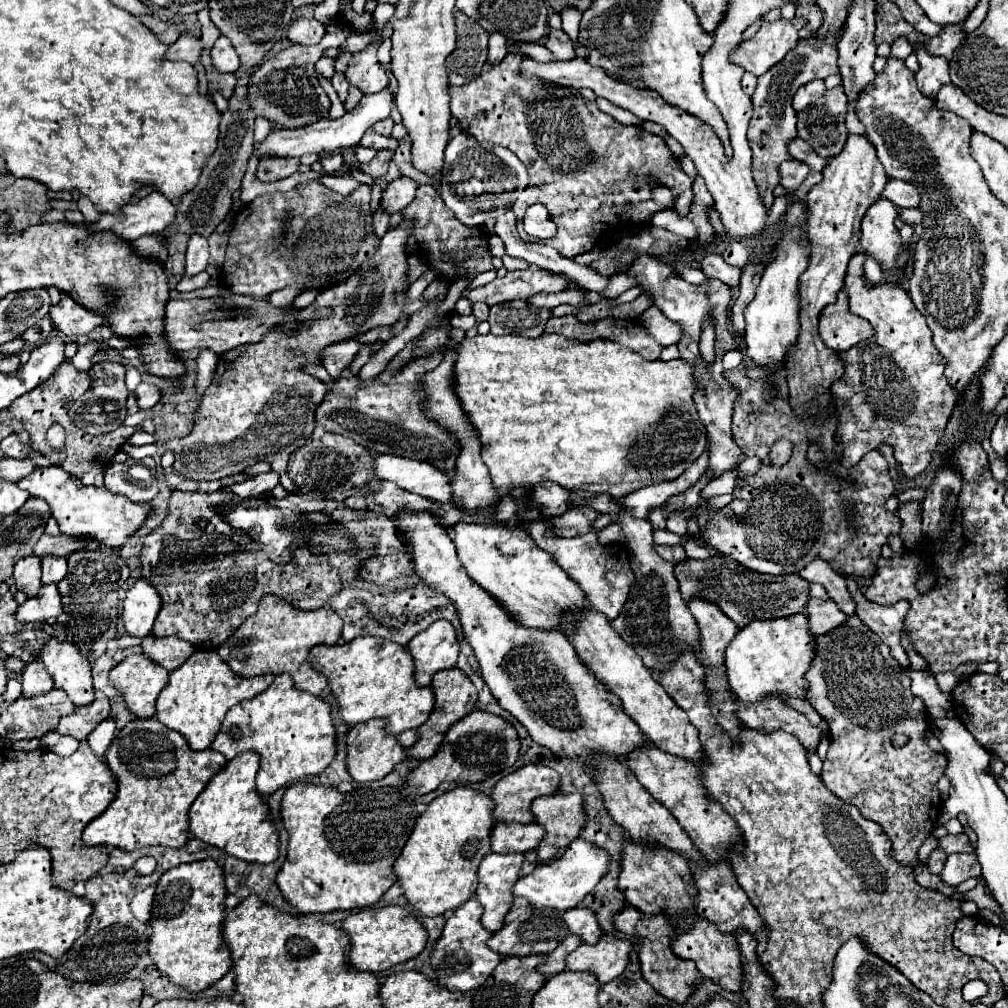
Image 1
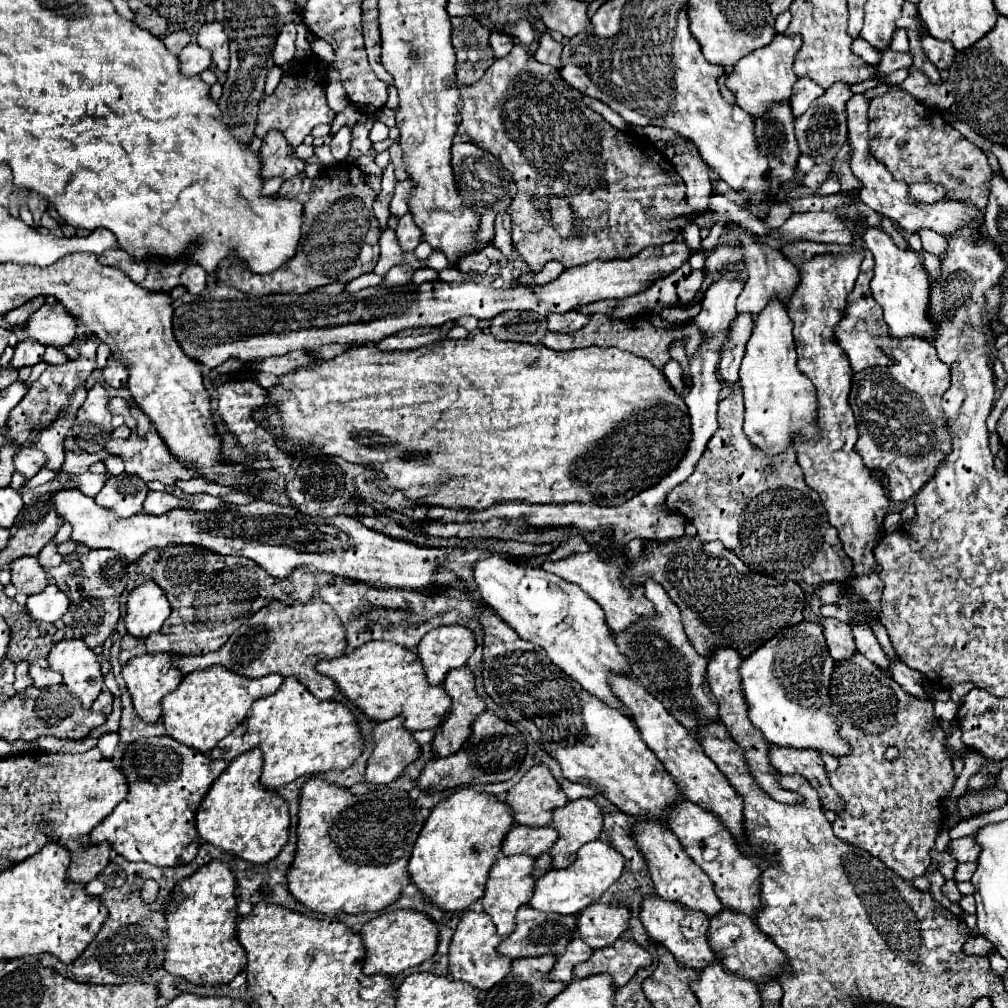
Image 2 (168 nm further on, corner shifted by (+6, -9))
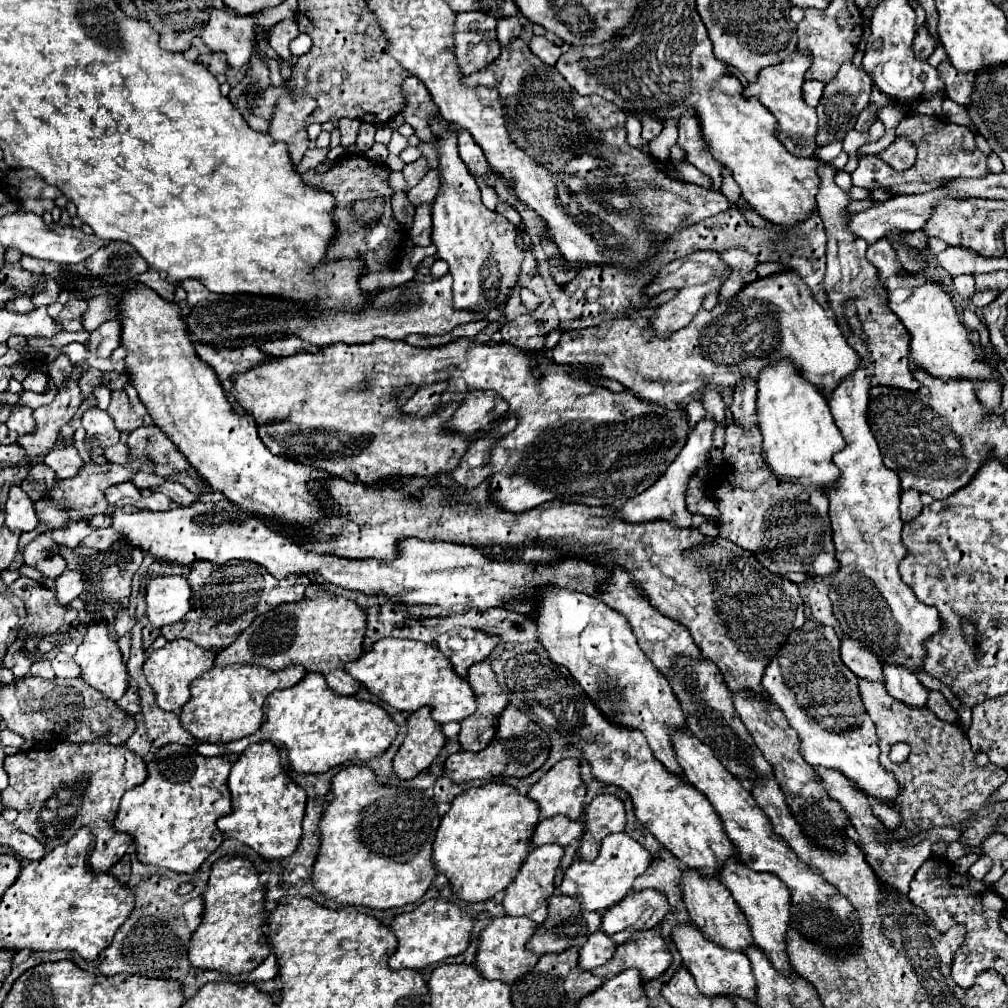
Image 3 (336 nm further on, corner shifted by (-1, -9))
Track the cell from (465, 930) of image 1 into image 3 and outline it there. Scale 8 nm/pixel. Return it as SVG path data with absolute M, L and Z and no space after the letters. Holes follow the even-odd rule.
M502 916L494 918L478 936L478 952L476 952L476 962L474 966L486 980L500 980L500 982L514 982L522 974L526 974L530 968L536 966L538 956L532 952L526 952L524 944L528 938L534 934L538 926L530 922L528 918L512 918L512 916Z

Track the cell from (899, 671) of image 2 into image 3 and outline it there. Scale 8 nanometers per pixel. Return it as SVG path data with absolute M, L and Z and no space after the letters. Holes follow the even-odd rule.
M928 690L928 706L936 716L940 716L946 722L956 722L956 718L958 718L958 714L952 710L948 700L938 690Z

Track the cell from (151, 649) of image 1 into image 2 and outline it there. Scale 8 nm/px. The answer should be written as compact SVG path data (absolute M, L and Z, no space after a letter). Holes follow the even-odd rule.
M309 600L307 604L295 602L291 606L283 602L271 602L269 606L253 614L245 624L241 624L241 628L227 640L221 650L201 656L177 656L175 664L185 674L219 664L247 678L261 678L275 672L281 676L297 676L299 682L307 686L307 690L313 692L319 700L329 700L335 696L337 686L333 680L319 674L315 670L315 664L323 658L343 656L345 646L345 626L327 602ZM253 620L265 620L265 626L255 626Z

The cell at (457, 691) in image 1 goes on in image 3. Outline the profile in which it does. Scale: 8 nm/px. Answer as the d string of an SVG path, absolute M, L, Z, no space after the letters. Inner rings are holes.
M486 660L470 666L466 680L472 686L478 710L460 722L462 730L458 734L458 742L466 752L480 752L492 740L498 716L506 708L508 700L500 690L496 676Z

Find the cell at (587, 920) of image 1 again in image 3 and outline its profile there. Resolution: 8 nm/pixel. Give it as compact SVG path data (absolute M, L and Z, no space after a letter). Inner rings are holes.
M642 890L628 894L616 906L602 914L602 930L616 942L624 944L634 932L650 930L666 914L670 906L664 894L656 890Z

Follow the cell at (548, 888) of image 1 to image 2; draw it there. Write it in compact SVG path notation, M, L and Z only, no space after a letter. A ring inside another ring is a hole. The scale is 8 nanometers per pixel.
M593 840L585 846L581 846L577 860L565 868L565 870L551 870L535 884L535 894L529 900L531 908L537 908L541 912L555 912L555 914L577 914L585 910L589 904L595 904L601 894L619 880L625 868L625 858L615 846L603 840Z

